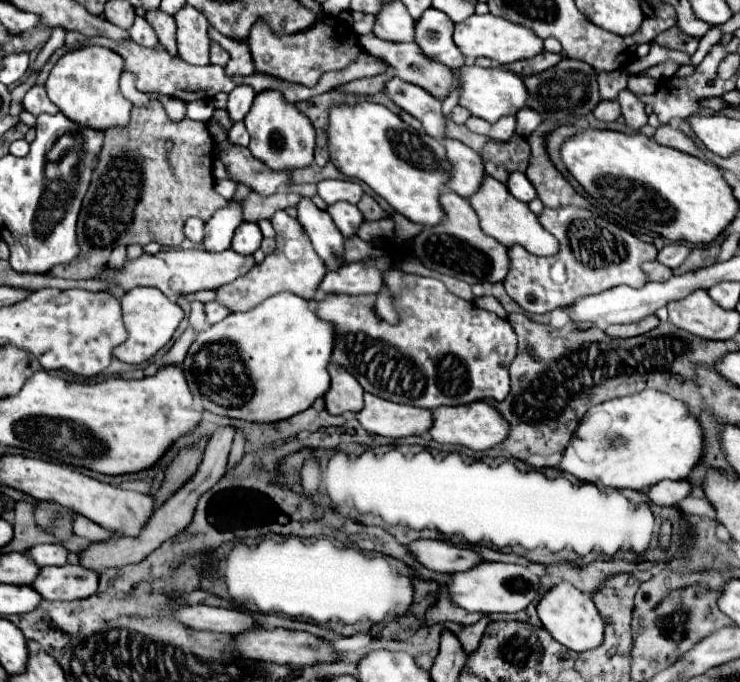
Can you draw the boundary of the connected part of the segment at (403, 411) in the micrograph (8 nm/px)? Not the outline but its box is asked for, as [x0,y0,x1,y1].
[355,394,431,438]

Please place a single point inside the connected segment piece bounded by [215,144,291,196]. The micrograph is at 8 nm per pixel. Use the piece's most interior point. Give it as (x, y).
(241, 167)

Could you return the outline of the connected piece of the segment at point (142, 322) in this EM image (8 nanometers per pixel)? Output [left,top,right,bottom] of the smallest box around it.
[115,286,183,364]

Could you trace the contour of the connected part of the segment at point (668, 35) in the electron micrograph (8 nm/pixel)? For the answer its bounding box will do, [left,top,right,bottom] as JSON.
[655,26,699,56]

